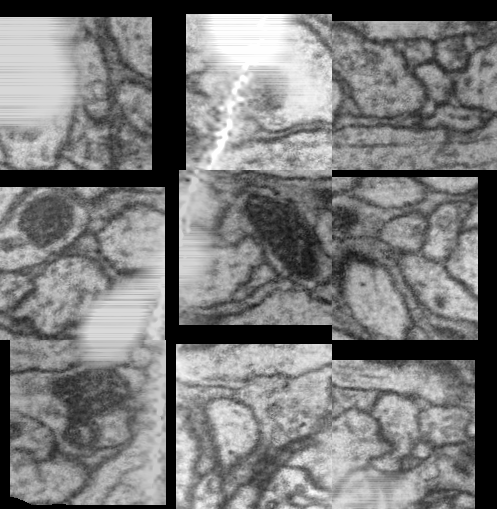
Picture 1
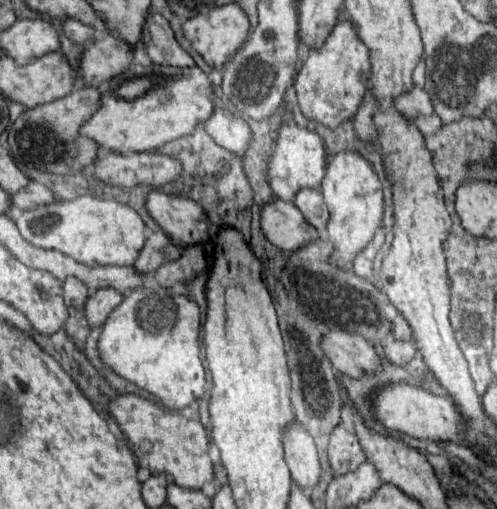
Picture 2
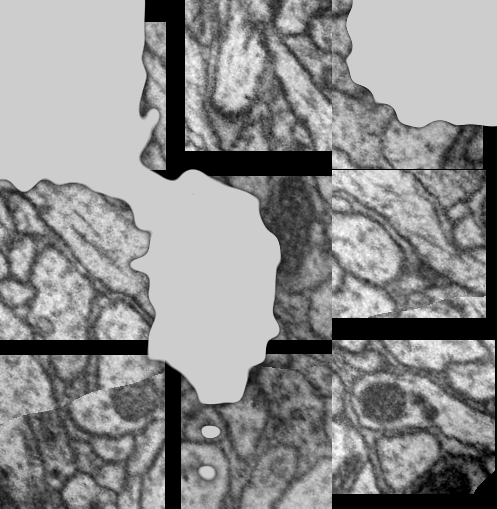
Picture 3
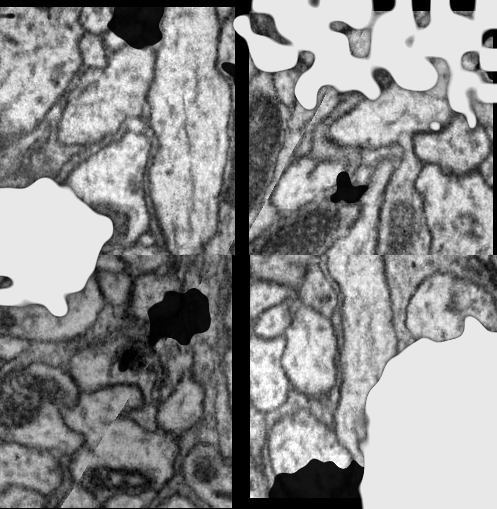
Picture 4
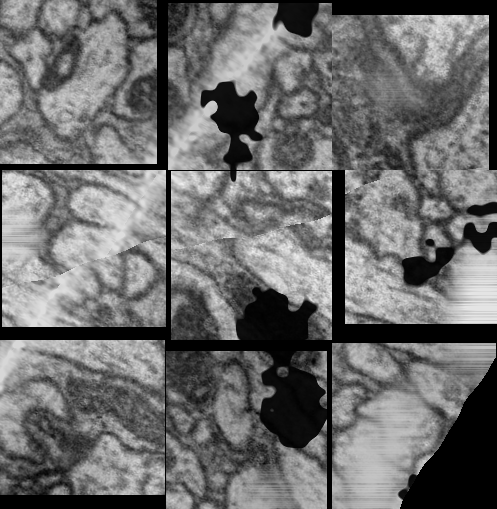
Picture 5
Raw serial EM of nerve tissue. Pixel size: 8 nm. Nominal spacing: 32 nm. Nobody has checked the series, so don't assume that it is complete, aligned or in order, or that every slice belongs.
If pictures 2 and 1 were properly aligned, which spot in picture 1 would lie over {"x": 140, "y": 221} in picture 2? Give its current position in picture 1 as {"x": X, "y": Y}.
{"x": 144, "y": 75}

